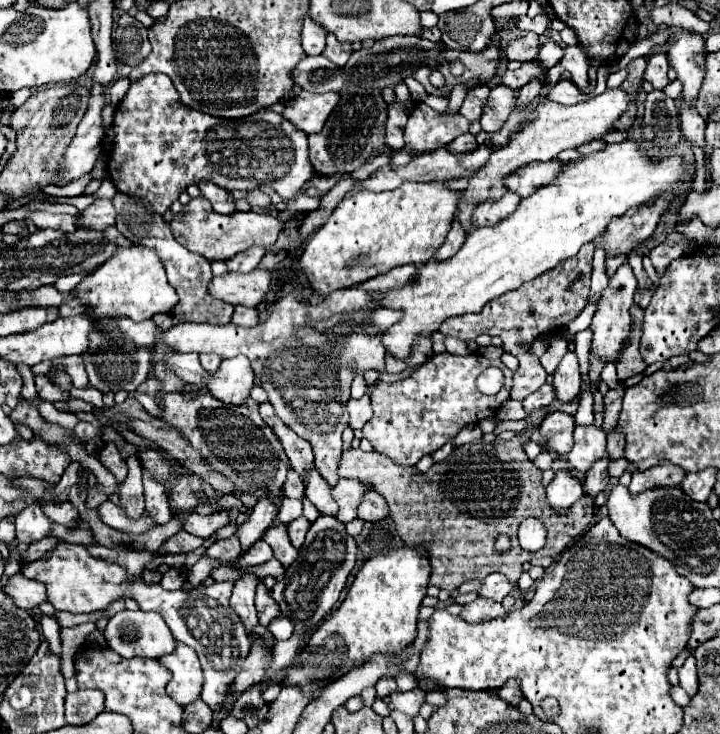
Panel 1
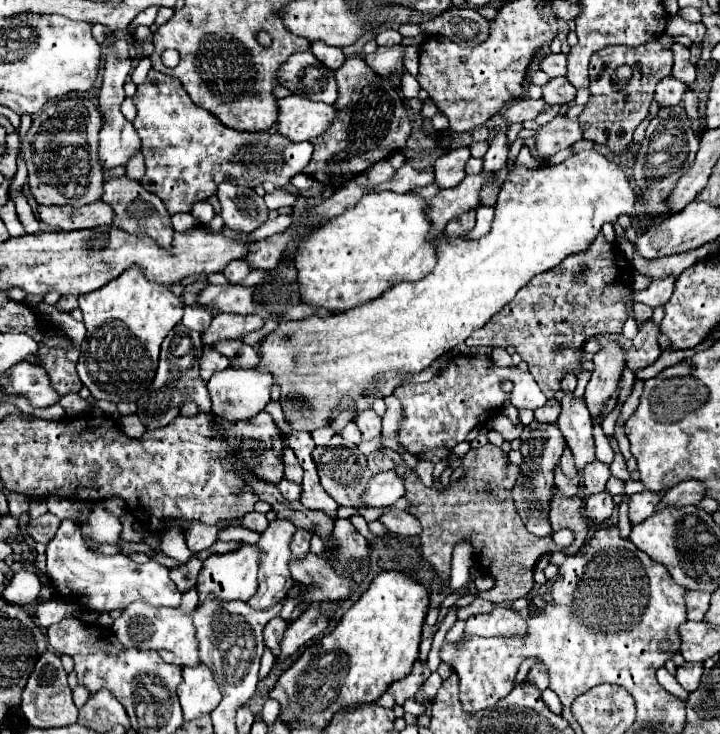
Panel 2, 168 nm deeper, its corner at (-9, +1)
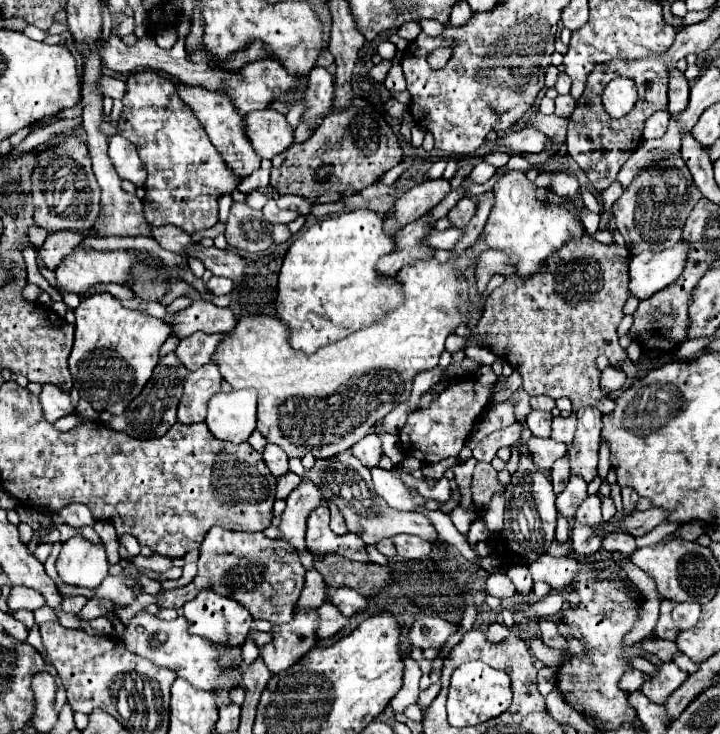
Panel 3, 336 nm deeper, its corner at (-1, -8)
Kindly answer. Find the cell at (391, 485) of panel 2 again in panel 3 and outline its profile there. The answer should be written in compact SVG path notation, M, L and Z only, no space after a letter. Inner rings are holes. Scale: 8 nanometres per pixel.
M374 467L370 471L374 481L374 491L388 503L388 507L398 511L414 511L418 505L424 505L424 499L420 495L412 497L408 487L390 471L384 471L380 467Z

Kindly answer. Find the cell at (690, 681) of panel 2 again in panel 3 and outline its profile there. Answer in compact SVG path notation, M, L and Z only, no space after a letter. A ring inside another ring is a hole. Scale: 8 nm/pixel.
M664 663L662 667L658 667L658 673L652 675L652 681L644 683L640 687L640 691L652 703L664 703L666 697L686 681L686 677L688 677L688 673L678 669L676 663Z

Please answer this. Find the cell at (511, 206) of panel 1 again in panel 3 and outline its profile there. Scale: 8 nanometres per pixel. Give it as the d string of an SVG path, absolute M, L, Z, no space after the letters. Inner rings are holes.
M446 229L446 231L432 231L426 239L426 243L434 249L444 249L444 251L452 251L454 245L458 245L458 241L462 239L462 229Z

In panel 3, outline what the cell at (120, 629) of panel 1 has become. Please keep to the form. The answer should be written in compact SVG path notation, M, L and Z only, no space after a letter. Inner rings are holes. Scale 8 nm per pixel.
M138 611L130 619L130 623L126 625L126 631L120 635L120 641L124 643L124 647L130 653L146 657L146 659L154 661L156 665L174 671L178 677L190 681L190 685L194 685L198 689L212 691L216 687L226 687L226 685L236 683L240 679L240 675L242 675L240 669L222 671L218 667L218 663L216 663L218 653L214 651L210 641L188 633L186 617L176 617L172 621L162 621L156 615L150 615L146 611Z

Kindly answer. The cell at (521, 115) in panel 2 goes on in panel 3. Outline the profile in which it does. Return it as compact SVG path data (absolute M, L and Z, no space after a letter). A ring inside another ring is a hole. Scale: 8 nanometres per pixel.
M532 113L526 121L526 127L538 127L544 135L551 139L551 145L539 154L523 153L522 156L530 163L544 163L551 155L555 154L564 139L566 139L566 125L568 119L556 117L556 115L544 115L544 113Z

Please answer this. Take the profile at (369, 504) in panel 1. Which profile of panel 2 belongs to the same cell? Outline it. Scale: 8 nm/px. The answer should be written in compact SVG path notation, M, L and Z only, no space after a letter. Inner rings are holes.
M386 508L386 512L380 516L380 520L392 534L398 534L398 536L420 536L422 534L420 522L410 512Z

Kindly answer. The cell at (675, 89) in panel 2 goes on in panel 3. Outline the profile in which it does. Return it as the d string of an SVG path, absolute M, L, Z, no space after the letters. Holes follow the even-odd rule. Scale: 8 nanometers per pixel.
M660 109L660 113L652 113L652 117L648 117L646 125L644 125L644 139L662 137L666 133L668 121L670 121L668 109Z

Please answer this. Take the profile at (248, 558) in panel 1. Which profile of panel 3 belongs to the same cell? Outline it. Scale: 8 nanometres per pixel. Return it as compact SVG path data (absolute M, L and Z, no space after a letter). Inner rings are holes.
M202 589L192 601L188 601L184 605L184 617L190 623L192 635L200 635L208 641L226 645L242 645L252 625L250 611L244 605L238 605L238 601L230 597L222 597L222 593L214 593L214 589Z

